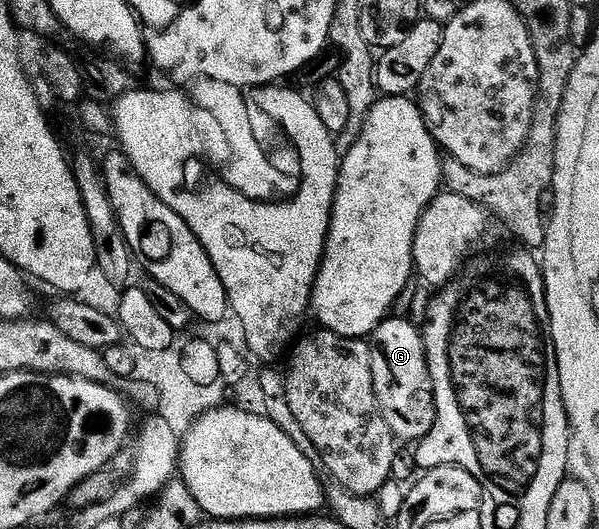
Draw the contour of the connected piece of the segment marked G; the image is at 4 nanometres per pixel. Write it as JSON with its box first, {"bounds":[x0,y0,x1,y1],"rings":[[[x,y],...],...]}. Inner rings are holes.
{"bounds":[372,317,438,444],"rings":[[[388,317],[372,336],[372,377],[378,404],[395,440],[417,444],[434,428],[438,410],[434,404],[434,382],[426,364],[422,332],[406,319]]]}

